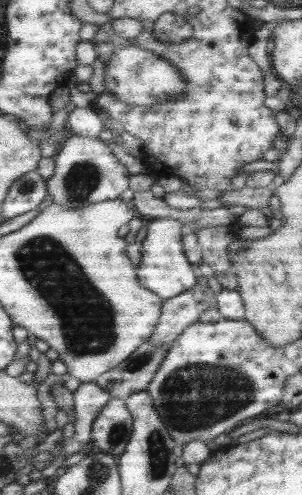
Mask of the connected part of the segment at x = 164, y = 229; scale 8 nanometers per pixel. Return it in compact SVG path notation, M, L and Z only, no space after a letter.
M156 218L147 220L147 237L143 244L143 260L139 267L139 276L143 284L155 291L164 299L182 295L198 284L198 275L194 271L184 243L184 236L192 232L191 227L182 221L172 218Z

